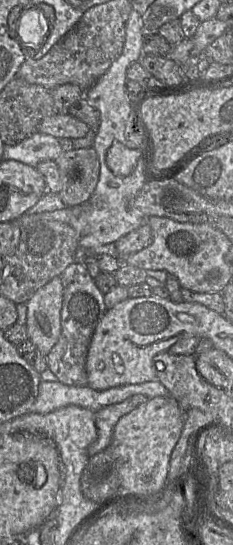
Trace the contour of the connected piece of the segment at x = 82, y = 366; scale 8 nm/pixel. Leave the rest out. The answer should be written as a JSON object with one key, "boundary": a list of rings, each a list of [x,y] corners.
{"boundary":[[[72,263],[60,274],[60,278],[63,284],[61,334],[58,342],[47,354],[47,367],[62,384],[87,386],[86,359],[89,344],[97,325],[107,311],[104,294],[83,263]]]}

